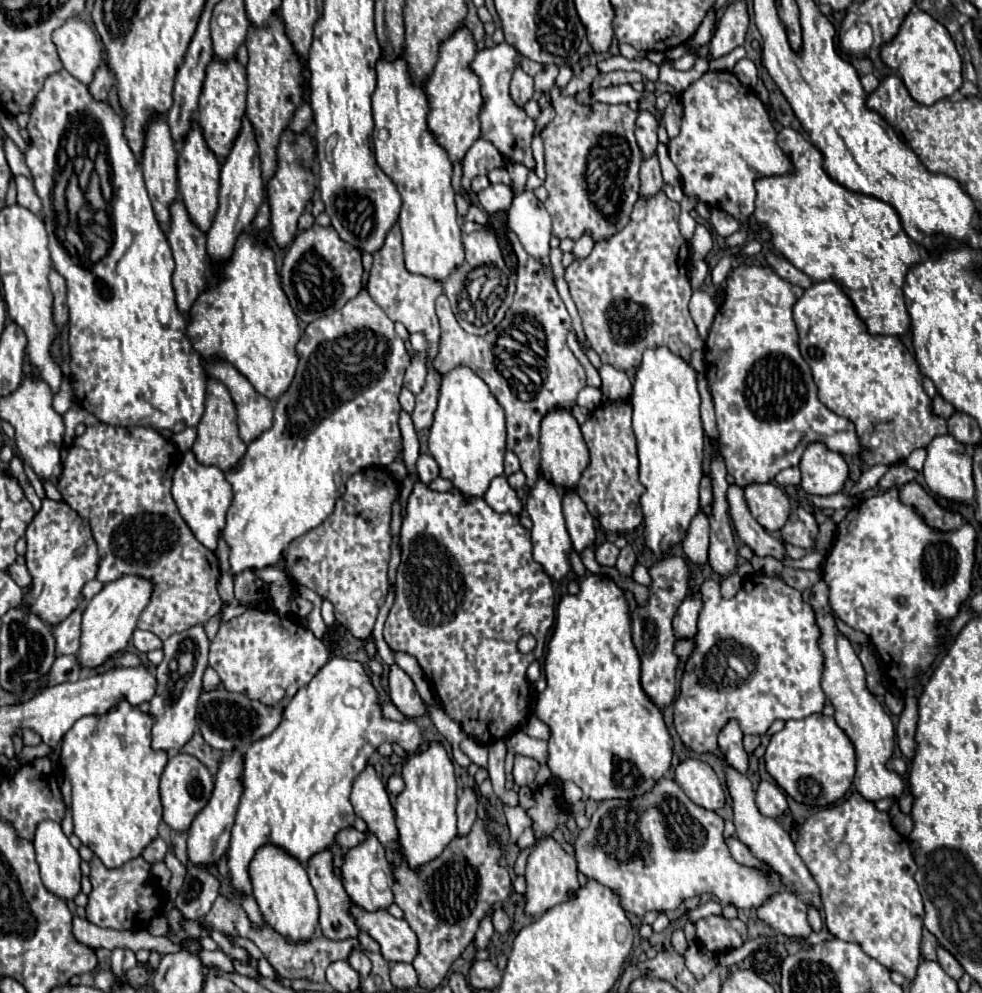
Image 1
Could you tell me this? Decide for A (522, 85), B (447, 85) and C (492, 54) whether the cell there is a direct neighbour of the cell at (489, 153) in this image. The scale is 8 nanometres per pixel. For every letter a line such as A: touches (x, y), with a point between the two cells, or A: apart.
A: apart
B: touches (469, 149)
C: touches (495, 148)

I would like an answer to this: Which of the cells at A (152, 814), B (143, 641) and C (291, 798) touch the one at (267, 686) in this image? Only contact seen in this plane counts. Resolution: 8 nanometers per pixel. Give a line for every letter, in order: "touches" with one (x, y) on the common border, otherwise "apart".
A: apart
B: apart
C: touches (310, 681)

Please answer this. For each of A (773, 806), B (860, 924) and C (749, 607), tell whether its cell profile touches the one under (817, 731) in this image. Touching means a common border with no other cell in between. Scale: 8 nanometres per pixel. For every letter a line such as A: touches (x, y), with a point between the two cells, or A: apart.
A: touches (778, 786)
B: touches (833, 804)
C: touches (803, 717)

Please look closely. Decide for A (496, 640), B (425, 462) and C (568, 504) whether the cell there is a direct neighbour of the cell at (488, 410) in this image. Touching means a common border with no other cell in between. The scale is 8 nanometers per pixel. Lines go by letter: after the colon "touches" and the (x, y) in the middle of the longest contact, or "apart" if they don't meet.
A: touches (466, 497)
B: touches (436, 462)
C: apart

